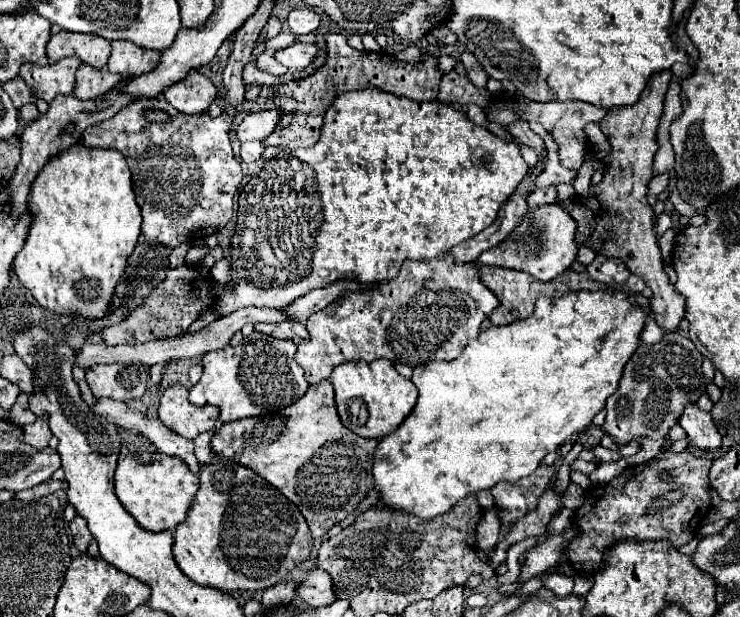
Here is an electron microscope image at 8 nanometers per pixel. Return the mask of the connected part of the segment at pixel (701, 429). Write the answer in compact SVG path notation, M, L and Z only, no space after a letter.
M689 405L679 421L679 425L685 429L689 447L695 447L699 451L707 453L717 453L721 451L721 435L717 427L713 425L713 419L709 413L697 409L697 405Z

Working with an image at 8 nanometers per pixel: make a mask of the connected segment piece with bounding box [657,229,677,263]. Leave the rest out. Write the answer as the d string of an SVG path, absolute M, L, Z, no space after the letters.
M667 229L659 239L657 239L657 243L659 243L659 249L661 249L661 255L663 255L663 261L665 263L669 263L671 261L671 253L673 253L673 245L675 245L675 231L673 229Z

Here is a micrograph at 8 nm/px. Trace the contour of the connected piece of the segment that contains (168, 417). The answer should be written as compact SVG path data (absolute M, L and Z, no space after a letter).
M181 385L167 387L159 403L159 419L165 427L185 439L195 439L199 433L215 429L219 419L217 407L195 407L187 401L187 391Z

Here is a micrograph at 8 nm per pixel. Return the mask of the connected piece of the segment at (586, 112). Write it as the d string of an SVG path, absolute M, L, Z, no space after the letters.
M547 101L547 103L527 103L527 105L519 105L515 103L515 113L519 113L519 117L523 121L537 121L541 123L555 139L555 143L559 145L559 157L561 157L561 163L569 169L579 169L583 165L583 155L587 153L587 135L583 133L583 127L585 123L599 123L601 117L607 113L605 109L601 107L595 107L591 103L583 103L583 101Z

